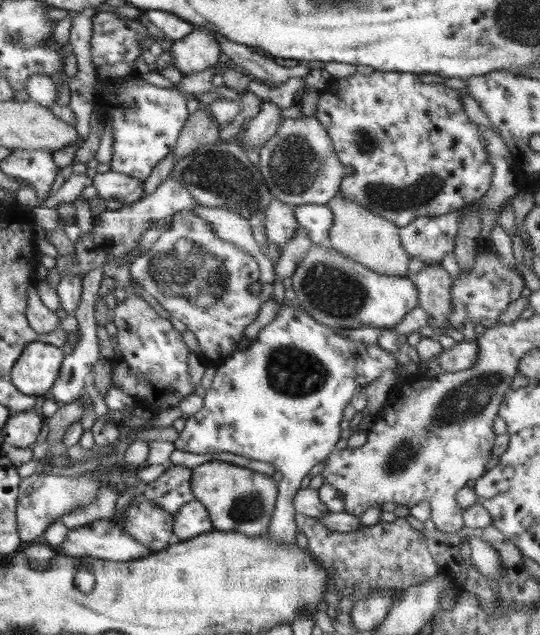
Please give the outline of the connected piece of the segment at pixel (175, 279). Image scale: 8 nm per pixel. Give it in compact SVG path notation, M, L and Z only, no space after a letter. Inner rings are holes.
M192 210L172 215L152 248L142 252L130 265L133 282L148 291L172 317L179 319L197 336L200 349L196 353L202 363L217 369L235 353L236 343L243 339L245 327L258 317L260 307L273 297L273 284L264 283L258 296L248 291L252 283L259 281L259 275L258 263L250 253L244 253L237 245L218 237L211 225Z

